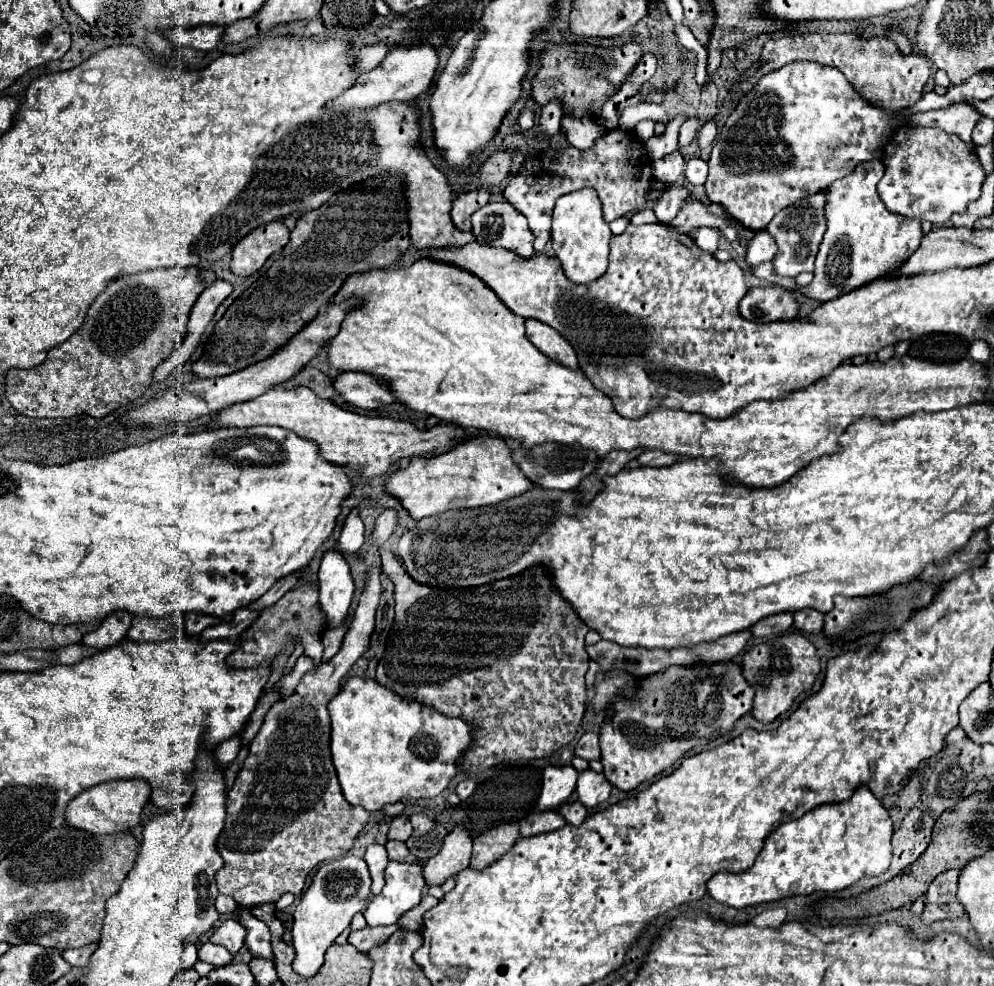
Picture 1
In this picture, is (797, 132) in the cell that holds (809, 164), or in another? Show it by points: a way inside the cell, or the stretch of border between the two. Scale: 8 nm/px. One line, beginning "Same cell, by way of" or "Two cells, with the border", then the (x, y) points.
Same cell, by way of (800, 149)

